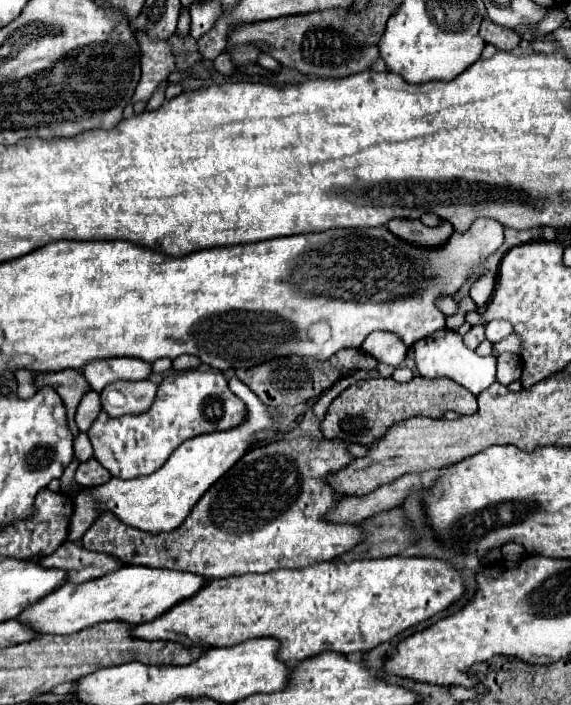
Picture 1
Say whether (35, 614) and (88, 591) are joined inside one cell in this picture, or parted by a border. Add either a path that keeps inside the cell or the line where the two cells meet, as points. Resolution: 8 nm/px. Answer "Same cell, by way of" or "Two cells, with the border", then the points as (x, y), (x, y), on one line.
Same cell, by way of (52, 617)

